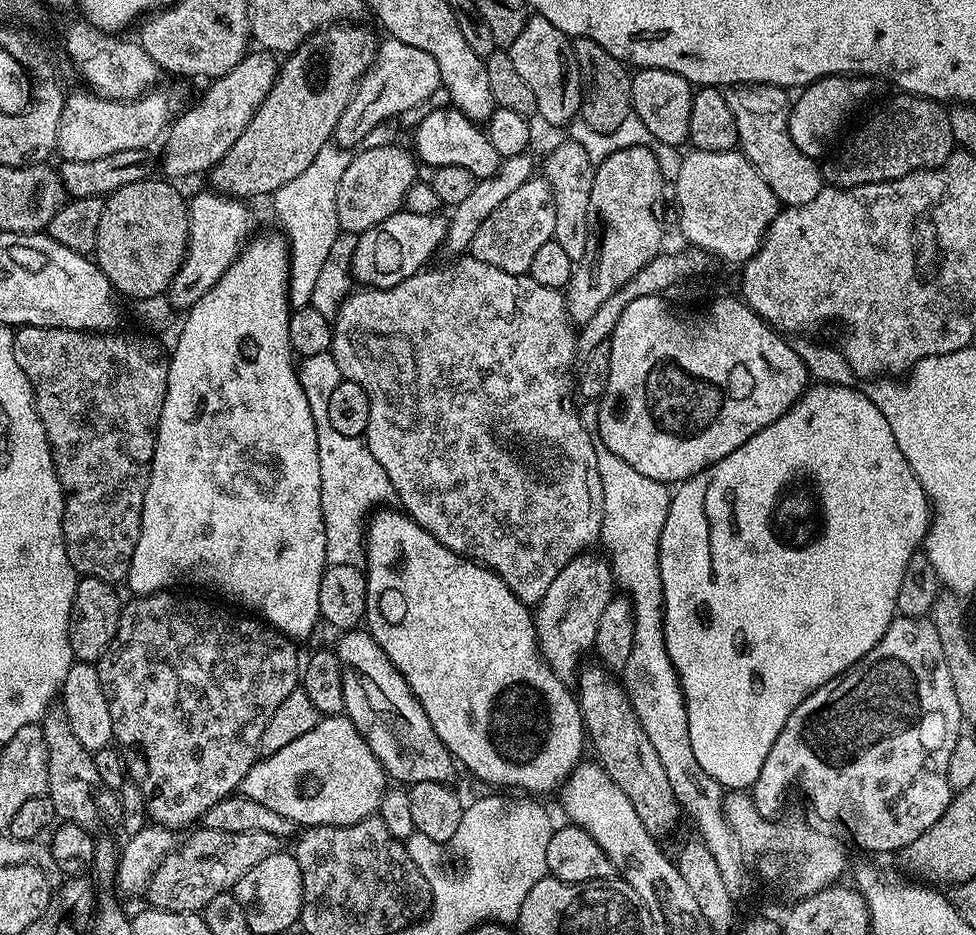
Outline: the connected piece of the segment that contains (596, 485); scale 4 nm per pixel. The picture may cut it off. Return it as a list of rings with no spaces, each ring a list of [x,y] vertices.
[[[453,260],[456,261],[445,268],[429,267],[418,271],[410,278],[398,282],[398,286],[361,287],[349,292],[334,317],[330,351],[334,362],[338,362],[341,377],[350,382],[358,382],[358,386],[362,386],[362,390],[366,390],[370,398],[366,443],[370,454],[378,458],[378,466],[386,470],[395,499],[404,503],[403,511],[414,522],[418,522],[420,528],[434,534],[438,542],[442,542],[442,546],[496,572],[522,603],[535,606],[544,597],[546,590],[550,590],[550,582],[554,582],[554,578],[562,574],[562,566],[566,566],[566,562],[574,557],[587,553],[591,549],[588,547],[599,541],[604,517],[597,445],[594,443],[593,433],[592,436],[588,433],[575,406],[568,401],[568,388],[570,392],[574,384],[572,375],[574,361],[578,356],[578,332],[568,319],[568,310],[564,307],[564,292],[561,289],[542,286],[542,282],[534,282],[532,276],[510,274],[481,260]]]

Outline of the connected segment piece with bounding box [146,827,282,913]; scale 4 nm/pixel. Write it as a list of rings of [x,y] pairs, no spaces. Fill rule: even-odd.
[[[201,827],[199,831],[193,831],[193,836],[184,845],[181,843],[175,851],[169,853],[153,874],[146,893],[147,903],[151,907],[167,912],[203,913],[204,907],[218,898],[218,894],[235,889],[238,878],[242,878],[246,870],[282,848],[281,837],[258,830],[226,834],[222,830]]]

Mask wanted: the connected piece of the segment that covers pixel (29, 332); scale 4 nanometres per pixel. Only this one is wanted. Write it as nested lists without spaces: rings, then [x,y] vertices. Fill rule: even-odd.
[[[23,326],[15,329],[12,337],[14,346],[14,359],[18,366],[22,366],[22,374],[32,387],[32,397],[36,399],[36,413],[44,427],[48,444],[52,448],[52,461],[56,467],[56,476],[60,479],[64,493],[64,544],[68,547],[68,557],[77,574],[93,580],[106,580],[109,582],[123,581],[127,577],[132,565],[134,546],[140,533],[140,518],[142,516],[142,502],[148,485],[148,475],[152,469],[152,455],[156,445],[156,423],[160,420],[160,411],[164,405],[166,394],[167,367],[160,364],[136,340],[127,340],[124,336],[116,336],[111,332],[79,332],[69,328],[43,328],[42,326]]]

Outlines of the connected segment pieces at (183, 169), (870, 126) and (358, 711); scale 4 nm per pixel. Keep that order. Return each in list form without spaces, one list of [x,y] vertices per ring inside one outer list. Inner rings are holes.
[[[267,50],[249,51],[226,74],[215,77],[212,84],[200,96],[197,104],[192,104],[184,113],[173,119],[164,144],[165,177],[180,182],[183,176],[196,176],[199,172],[207,173],[238,142],[238,134],[250,126],[250,118],[262,106],[266,94],[270,94],[270,86],[274,86],[278,60]],[[256,51],[256,52],[255,52]],[[173,176],[173,177],[172,177]]]
[[[896,94],[832,157],[829,155],[823,161],[822,175],[825,181],[838,188],[853,188],[863,184],[884,184],[924,168],[941,168],[954,151],[948,111],[943,103],[928,100],[925,96]]]
[[[344,634],[338,647],[340,666],[342,671],[342,694],[344,695],[344,706],[346,715],[350,722],[356,724],[356,731],[364,734],[364,741],[374,750],[374,754],[380,758],[380,765],[388,773],[389,777],[396,782],[408,780],[438,780],[441,782],[451,781],[452,767],[454,761],[448,753],[442,741],[436,739],[434,726],[428,724],[426,710],[420,708],[420,703],[412,699],[410,686],[396,675],[394,662],[386,658],[381,652],[378,642],[367,634]]]

